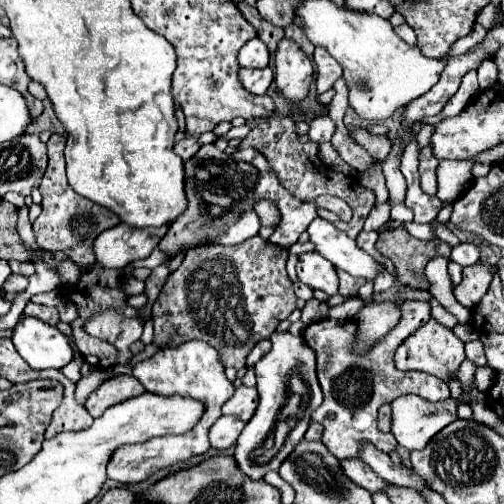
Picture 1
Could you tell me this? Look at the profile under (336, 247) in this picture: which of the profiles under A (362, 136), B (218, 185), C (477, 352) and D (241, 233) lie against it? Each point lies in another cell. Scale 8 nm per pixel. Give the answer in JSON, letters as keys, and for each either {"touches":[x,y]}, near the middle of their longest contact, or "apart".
{"A":"apart","B":{"touches":[310,222]},"C":"apart","D":"apart"}

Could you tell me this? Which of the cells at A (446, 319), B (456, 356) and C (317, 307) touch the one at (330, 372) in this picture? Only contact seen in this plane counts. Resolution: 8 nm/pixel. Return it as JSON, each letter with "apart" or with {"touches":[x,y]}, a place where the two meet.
{"A":{"touches":[429,311]},"B":{"touches":[415,370]},"C":{"touches":[317,321]}}

